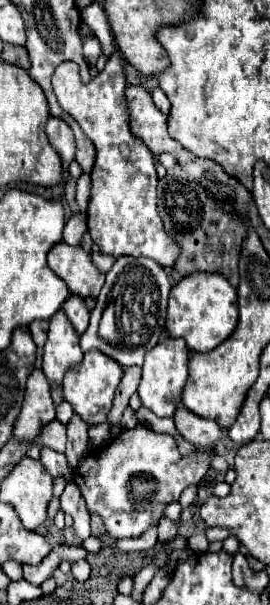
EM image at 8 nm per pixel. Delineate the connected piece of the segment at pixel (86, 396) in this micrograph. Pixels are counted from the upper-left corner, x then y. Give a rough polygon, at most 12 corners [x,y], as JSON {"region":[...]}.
{"region":[[87,351],[63,379],[87,425],[107,419],[123,369]]}

